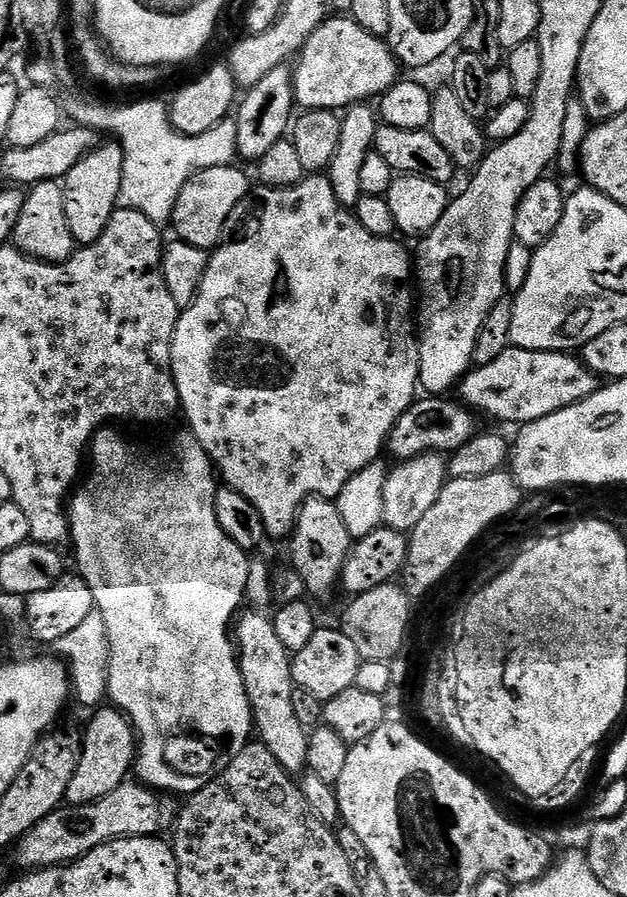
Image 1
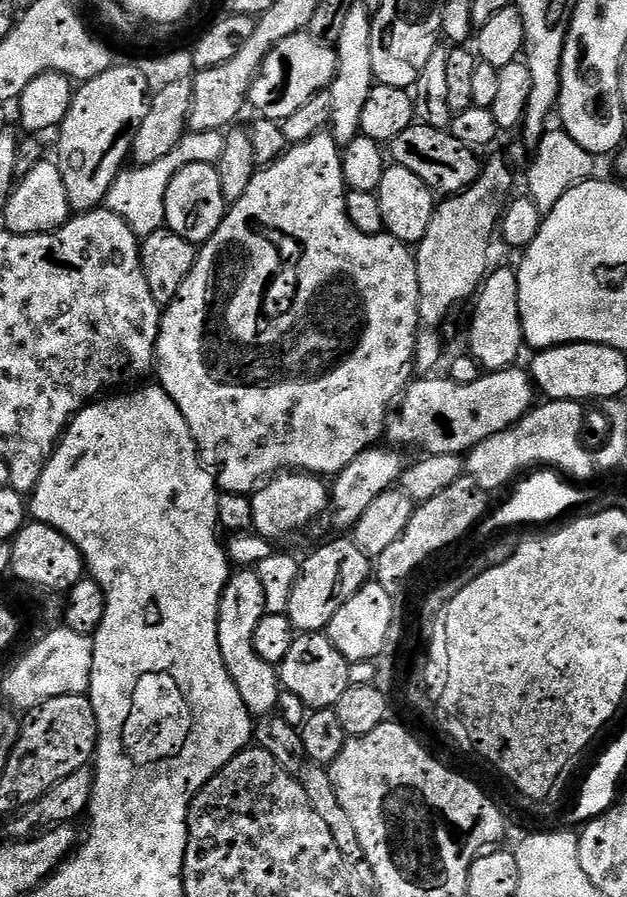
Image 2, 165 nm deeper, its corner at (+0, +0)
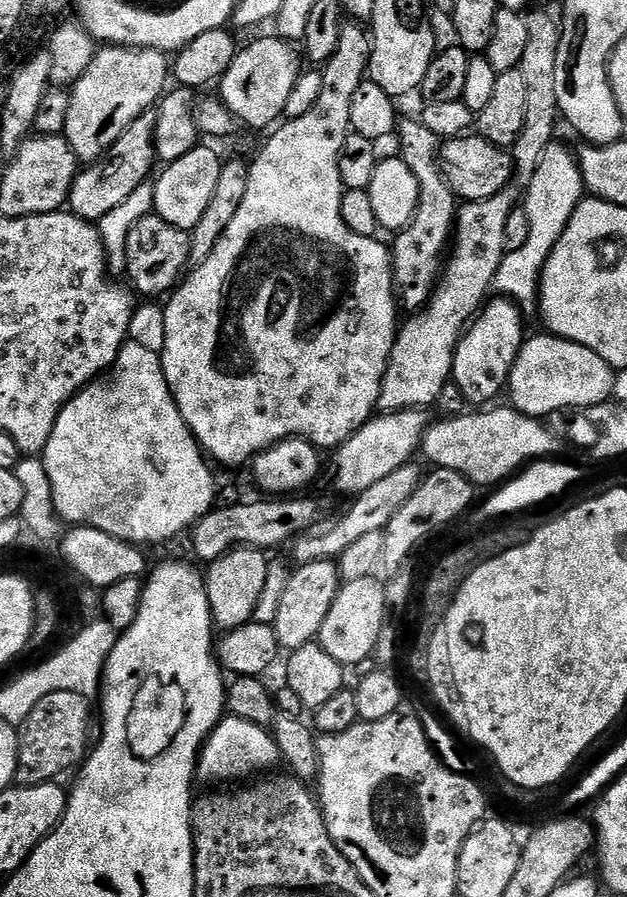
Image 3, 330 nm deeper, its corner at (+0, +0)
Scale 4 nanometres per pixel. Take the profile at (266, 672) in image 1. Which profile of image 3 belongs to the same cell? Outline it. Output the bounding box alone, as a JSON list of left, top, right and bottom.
[204,548,270,632]

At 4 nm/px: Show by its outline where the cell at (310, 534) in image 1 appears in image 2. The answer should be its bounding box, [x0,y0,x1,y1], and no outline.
[250,470,330,542]

